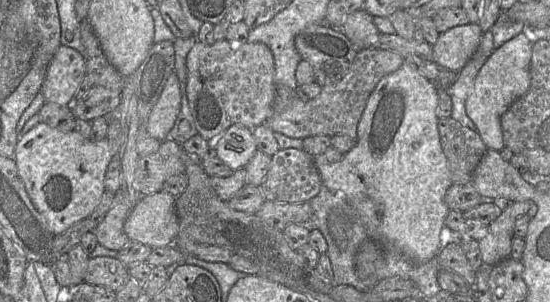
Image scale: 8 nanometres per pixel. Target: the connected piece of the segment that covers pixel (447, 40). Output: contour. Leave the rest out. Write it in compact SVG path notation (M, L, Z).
M478 24L453 27L439 34L432 45L433 60L453 72L460 71L476 52L482 37Z

